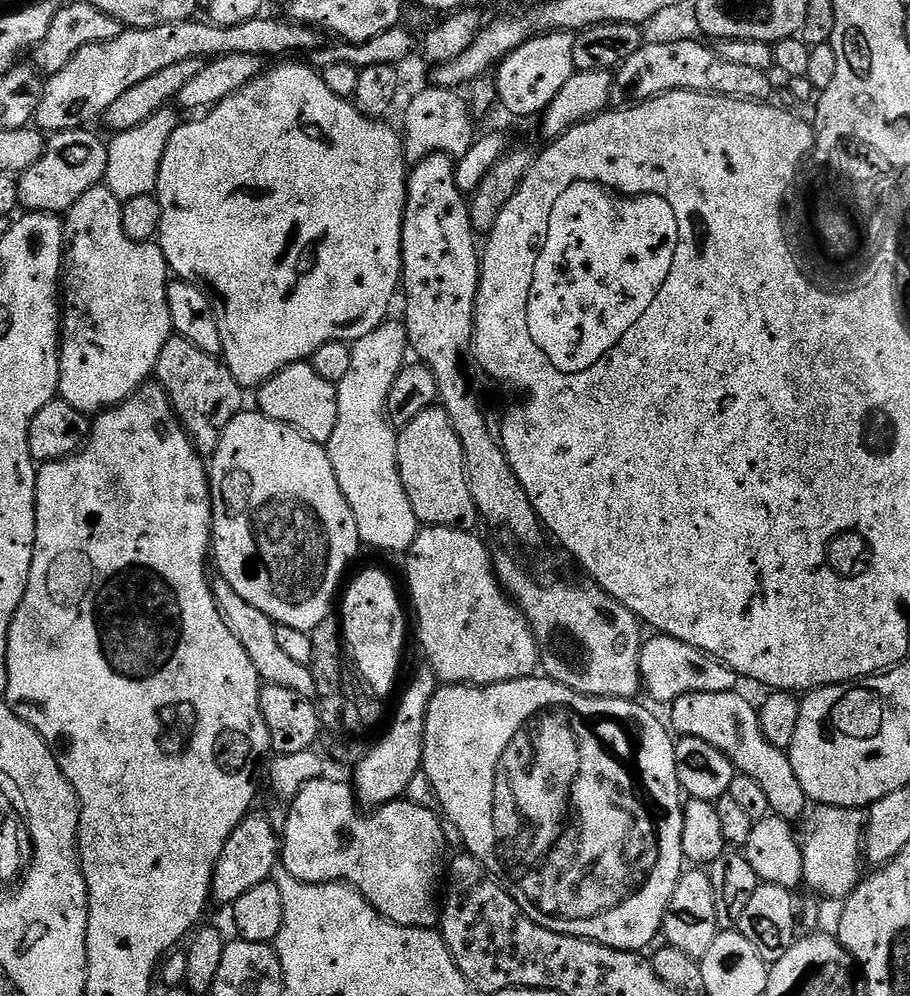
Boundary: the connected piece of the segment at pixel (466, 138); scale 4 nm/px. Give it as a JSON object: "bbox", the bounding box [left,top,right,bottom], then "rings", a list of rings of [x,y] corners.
{"bbox":[400,86,476,166],"rings":[[[429,86],[412,100],[400,119],[406,164],[414,166],[434,152],[441,152],[457,160],[470,150],[470,146],[476,139],[476,133],[474,133],[474,122],[468,106],[460,95],[462,94],[455,89]]]}

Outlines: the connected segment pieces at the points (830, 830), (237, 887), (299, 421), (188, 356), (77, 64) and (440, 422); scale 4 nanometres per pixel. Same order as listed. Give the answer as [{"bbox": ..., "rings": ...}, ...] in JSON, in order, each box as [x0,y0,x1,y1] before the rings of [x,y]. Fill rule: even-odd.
[{"bbox":[802,807,866,902],"rings":[[[821,807],[820,812],[812,820],[812,829],[808,832],[808,841],[803,841],[802,847],[804,850],[804,884],[807,887],[812,887],[814,891],[820,896],[833,896],[837,902],[843,901],[850,893],[856,888],[856,885],[860,883],[862,879],[862,871],[860,872],[860,860],[862,864],[862,857],[864,856],[864,829],[866,827],[866,816],[859,808],[826,808]]]},{"bbox":[211,814,282,906],"rings":[[[249,814],[245,816],[241,824],[226,838],[226,846],[222,846],[222,854],[216,863],[216,869],[212,875],[211,899],[225,906],[235,904],[242,894],[250,894],[254,886],[258,886],[263,880],[269,879],[278,867],[281,859],[282,840],[275,828],[264,816]]]},{"bbox":[258,362,338,445],"rings":[[[301,362],[286,366],[278,374],[274,374],[274,378],[260,385],[258,395],[260,395],[258,410],[266,418],[274,418],[274,422],[288,424],[314,442],[328,445],[330,434],[334,434],[334,426],[338,426],[336,385],[326,382],[326,378],[321,378],[312,369],[311,363]]]},{"bbox":[154,334,245,458],"rings":[[[175,334],[166,346],[162,346],[154,376],[168,395],[172,409],[180,417],[180,423],[187,430],[197,452],[205,458],[211,457],[226,426],[230,426],[233,418],[245,407],[245,389],[232,377],[223,359],[198,350],[194,342],[186,342],[186,338]]]},{"bbox":[35,14,325,133],"rings":[[[261,14],[254,20],[247,20],[234,26],[221,26],[211,22],[199,24],[199,19],[183,20],[173,24],[163,24],[157,28],[134,28],[125,30],[118,38],[105,44],[91,44],[58,74],[47,77],[44,85],[44,97],[36,111],[35,127],[45,133],[65,132],[71,128],[82,128],[91,125],[91,120],[103,117],[104,112],[117,98],[122,98],[130,86],[138,86],[138,82],[146,82],[158,70],[166,70],[166,66],[174,66],[174,62],[215,58],[230,54],[254,54],[271,58],[284,58],[287,52],[308,52],[325,43],[323,31],[306,24],[295,23],[288,18],[283,20],[267,20]]]},{"bbox":[396,406,478,529],"rings":[[[433,406],[422,410],[414,422],[399,429],[396,441],[402,486],[406,486],[406,498],[410,498],[410,506],[414,506],[414,514],[421,525],[475,529],[478,513],[464,469],[462,442],[458,442],[454,422],[450,422],[450,414],[446,414],[444,407]]]}]

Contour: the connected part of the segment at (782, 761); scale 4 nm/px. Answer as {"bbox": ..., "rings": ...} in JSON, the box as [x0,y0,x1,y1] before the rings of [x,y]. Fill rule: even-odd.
{"bbox":[670,691,809,822],"rings":[[[739,691],[715,692],[714,694],[682,694],[682,698],[678,698],[670,706],[670,712],[672,712],[671,731],[677,737],[702,738],[702,742],[710,742],[710,746],[722,750],[722,754],[726,754],[726,758],[730,758],[730,762],[736,767],[739,775],[752,776],[754,782],[758,782],[758,786],[762,786],[766,798],[770,798],[771,815],[781,816],[782,819],[789,822],[795,821],[795,816],[802,815],[804,807],[809,807],[808,795],[802,790],[798,778],[794,778],[794,766],[790,766],[787,751],[778,746],[770,746],[766,742],[766,738],[762,734],[757,705],[755,703],[752,705],[746,697],[740,695]]]}

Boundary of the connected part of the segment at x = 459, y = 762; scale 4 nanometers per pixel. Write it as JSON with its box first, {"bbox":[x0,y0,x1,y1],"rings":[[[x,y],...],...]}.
{"bbox":[422,678,686,952],"rings":[[[547,678],[511,680],[505,684],[483,686],[440,686],[426,714],[422,769],[436,791],[436,804],[444,807],[443,815],[447,823],[458,826],[460,844],[468,847],[465,848],[467,855],[478,858],[478,862],[482,862],[482,866],[492,872],[531,920],[538,922],[538,926],[546,926],[546,930],[593,940],[623,952],[640,952],[655,936],[661,935],[674,886],[678,886],[680,877],[686,871],[682,850],[684,804],[678,770],[674,766],[676,740],[665,721],[663,724],[650,709],[636,703],[640,702],[635,699],[615,700],[609,696],[583,696],[581,692],[570,690],[566,685]]]}

